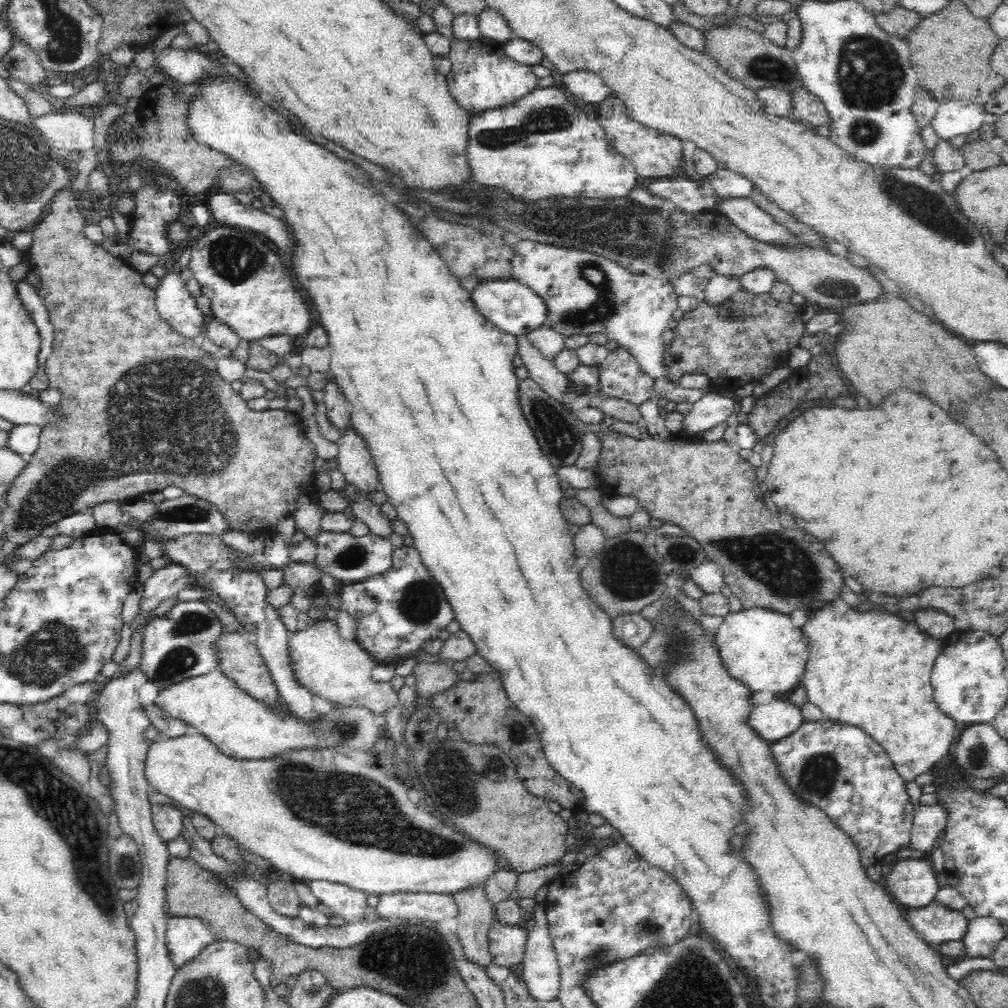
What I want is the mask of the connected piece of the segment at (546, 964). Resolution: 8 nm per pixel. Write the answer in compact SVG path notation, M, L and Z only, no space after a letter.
M536 902L529 920L526 950L520 967L530 994L543 1004L558 999L561 978L559 962L547 929L542 902Z

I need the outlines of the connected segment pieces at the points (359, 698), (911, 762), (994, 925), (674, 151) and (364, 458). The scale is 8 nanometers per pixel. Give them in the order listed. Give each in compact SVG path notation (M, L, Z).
M325 617L306 623L306 627L299 627L293 633L289 633L287 649L293 675L302 687L308 691L316 692L329 701L344 703L347 705L364 706L372 709L380 718L388 708L392 708L398 702L398 692L392 688L390 681L376 682L370 677L373 666L369 654L357 643L357 641L345 640L338 634L338 627L335 621Z
M818 606L815 611L809 614L807 621L803 624L802 629L804 636L808 642L809 657L807 663L805 664L805 671L802 674L800 684L804 685L806 689L806 694L808 695L809 702L815 704L820 708L823 719L830 719L831 721L838 720L840 722L846 722L846 724L852 724L852 726L858 726L858 728L864 728L864 732L868 732L880 746L884 747L884 750L891 756L894 767L896 771L900 773L900 776L906 782L916 780L918 776L922 774L930 773L930 770L950 752L952 744L954 744L954 738L956 738L956 721L940 712L940 707L936 704L934 700L934 694L932 694L932 682L930 682L930 672L932 672L932 666L934 666L937 656L943 648L944 641L936 640L935 638L930 638L929 632L920 630L920 627L916 624L912 617L901 617L896 614L891 614L890 612L884 610L878 610L874 608L873 610L846 610L846 614L838 614L834 612L834 609L828 609L825 607Z
M976 917L971 920L961 941L964 944L964 958L988 959L997 945L1005 939L1004 930L994 918Z
M612 95L599 103L598 114L597 119L600 127L605 130L608 144L631 161L638 176L664 179L682 172L685 157L680 139L635 122L627 113L625 104Z
M351 426L348 427L336 444L339 448L336 458L338 469L345 480L358 486L363 494L379 490L379 475L372 456L356 431Z

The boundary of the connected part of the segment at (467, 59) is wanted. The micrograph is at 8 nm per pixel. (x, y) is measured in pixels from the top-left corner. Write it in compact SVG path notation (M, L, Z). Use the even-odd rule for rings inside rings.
M482 36L472 41L463 41L455 38L452 40L452 44L450 44L450 52L448 52L447 57L451 62L450 74L446 76L449 93L472 116L481 117L485 111L491 108L507 107L508 104L524 98L537 87L539 78L532 71L532 67L516 62L508 57L504 52L503 43L498 41Z

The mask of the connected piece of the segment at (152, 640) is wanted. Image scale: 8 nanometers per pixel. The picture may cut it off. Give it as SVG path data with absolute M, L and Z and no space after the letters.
M193 600L178 603L162 616L151 619L141 634L142 654L139 664L147 680L154 682L159 690L164 690L218 668L219 662L211 645L221 631L216 616L202 601Z

